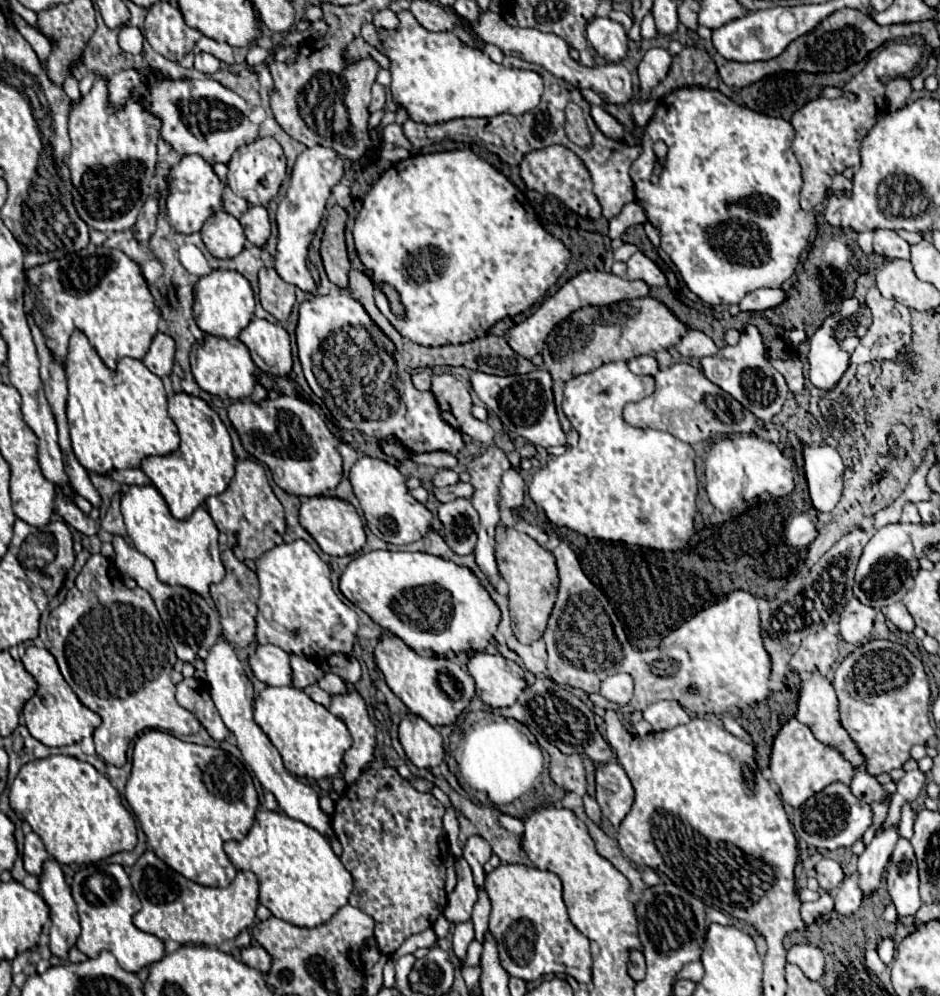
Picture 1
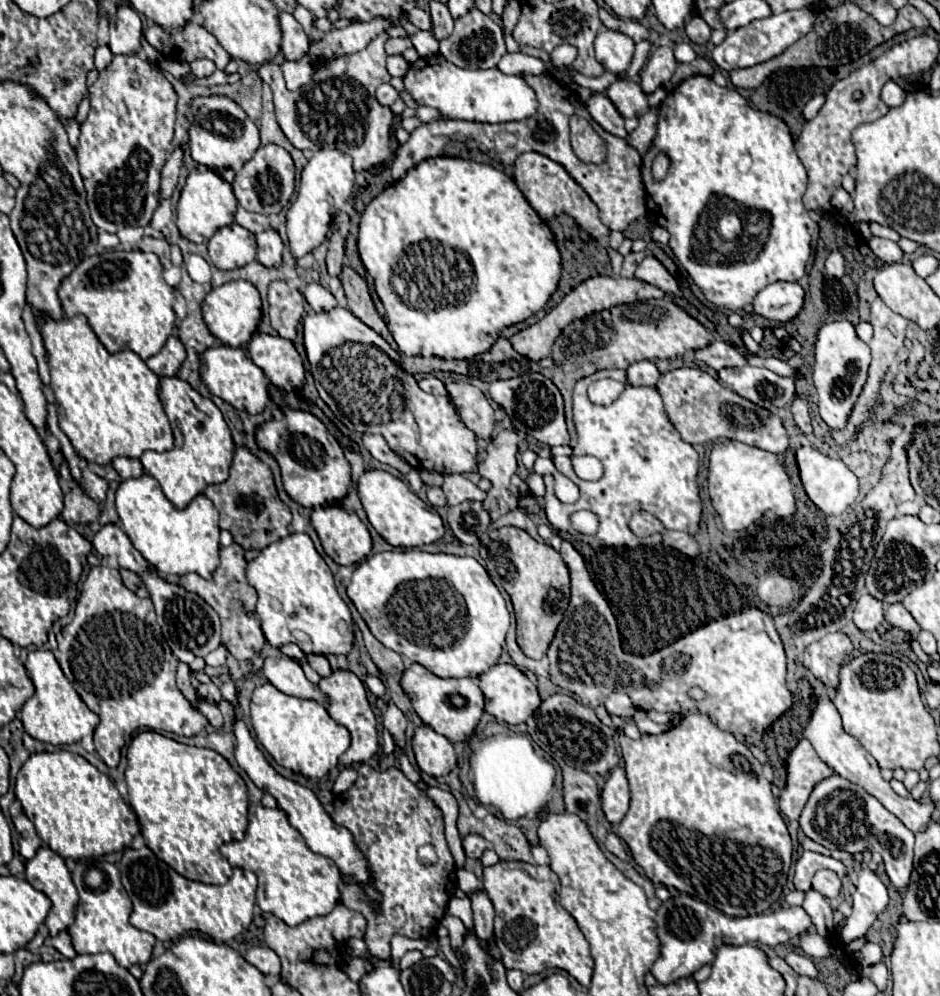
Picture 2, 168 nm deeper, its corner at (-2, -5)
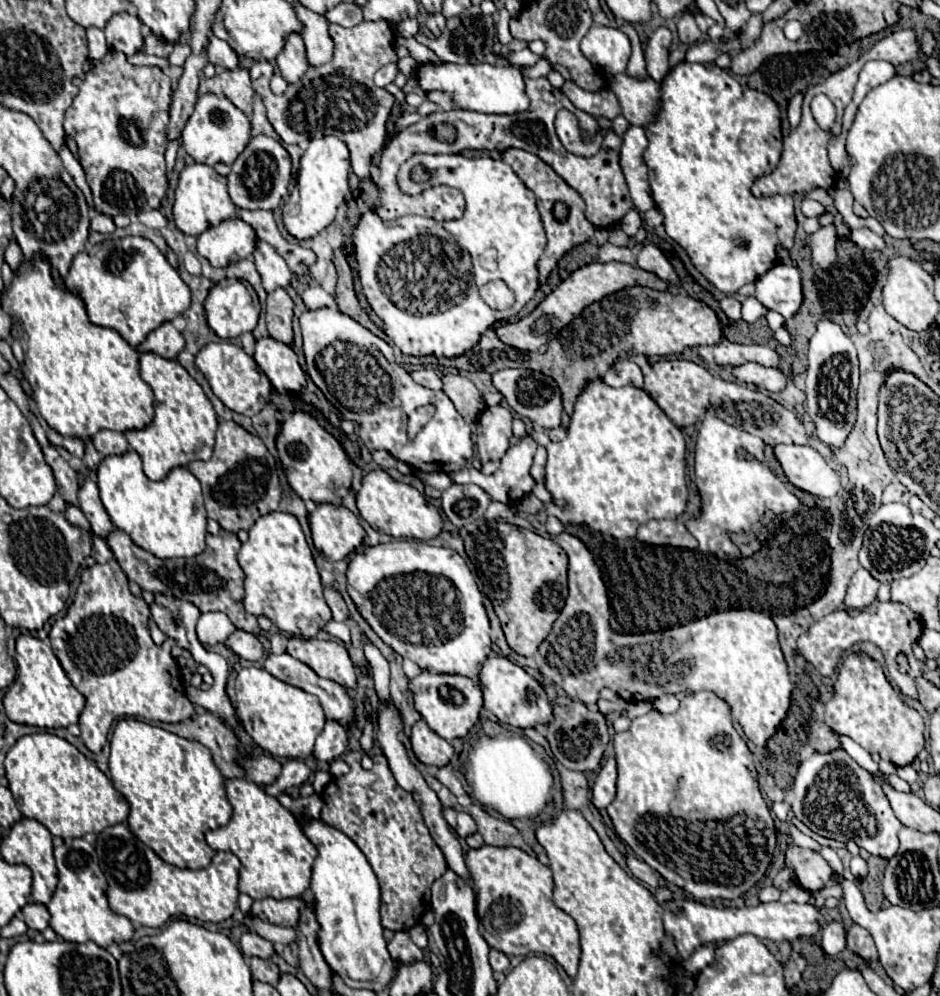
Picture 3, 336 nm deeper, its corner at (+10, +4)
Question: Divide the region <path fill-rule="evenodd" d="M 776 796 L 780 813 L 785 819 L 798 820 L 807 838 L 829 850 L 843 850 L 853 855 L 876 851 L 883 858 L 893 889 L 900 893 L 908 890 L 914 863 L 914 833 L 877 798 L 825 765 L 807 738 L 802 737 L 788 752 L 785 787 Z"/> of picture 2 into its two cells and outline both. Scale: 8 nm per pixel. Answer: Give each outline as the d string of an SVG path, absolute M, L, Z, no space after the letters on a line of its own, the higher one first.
M802 737L786 757L786 782L777 796L778 809L785 819L798 820L813 788L834 776L835 771L819 758L807 738Z
M836 773L822 780L809 795L798 823L807 838L829 850L843 850L853 855L876 851L883 858L893 889L900 893L908 890L914 863L914 833L861 786L849 783Z

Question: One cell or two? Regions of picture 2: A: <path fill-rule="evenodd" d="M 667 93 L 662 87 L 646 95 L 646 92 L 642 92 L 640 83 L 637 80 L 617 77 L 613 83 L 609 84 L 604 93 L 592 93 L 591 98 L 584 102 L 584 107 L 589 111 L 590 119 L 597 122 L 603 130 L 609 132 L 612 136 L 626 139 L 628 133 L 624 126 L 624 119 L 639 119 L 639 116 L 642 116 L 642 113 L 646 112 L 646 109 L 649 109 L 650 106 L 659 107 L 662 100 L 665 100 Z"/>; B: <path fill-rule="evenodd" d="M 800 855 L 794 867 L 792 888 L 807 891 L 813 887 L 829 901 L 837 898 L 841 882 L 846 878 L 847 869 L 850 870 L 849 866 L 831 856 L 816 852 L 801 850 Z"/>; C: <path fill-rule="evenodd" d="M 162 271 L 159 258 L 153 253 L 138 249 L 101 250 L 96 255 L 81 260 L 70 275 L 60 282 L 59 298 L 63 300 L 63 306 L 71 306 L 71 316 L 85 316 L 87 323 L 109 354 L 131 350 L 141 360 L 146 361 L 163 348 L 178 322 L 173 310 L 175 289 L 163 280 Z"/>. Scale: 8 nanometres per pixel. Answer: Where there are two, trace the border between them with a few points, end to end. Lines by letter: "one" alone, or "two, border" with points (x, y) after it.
A: two, border (604, 93), (613, 106), (623, 119)
B: two, border (844, 878), (833, 869), (821, 868), (812, 876), (812, 886)
C: one

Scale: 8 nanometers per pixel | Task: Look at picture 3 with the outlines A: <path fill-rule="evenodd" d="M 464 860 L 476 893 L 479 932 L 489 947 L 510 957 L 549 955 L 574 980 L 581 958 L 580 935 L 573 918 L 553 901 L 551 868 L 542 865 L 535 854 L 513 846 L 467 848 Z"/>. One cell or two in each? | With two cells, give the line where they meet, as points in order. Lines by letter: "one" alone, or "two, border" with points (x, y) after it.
A: one

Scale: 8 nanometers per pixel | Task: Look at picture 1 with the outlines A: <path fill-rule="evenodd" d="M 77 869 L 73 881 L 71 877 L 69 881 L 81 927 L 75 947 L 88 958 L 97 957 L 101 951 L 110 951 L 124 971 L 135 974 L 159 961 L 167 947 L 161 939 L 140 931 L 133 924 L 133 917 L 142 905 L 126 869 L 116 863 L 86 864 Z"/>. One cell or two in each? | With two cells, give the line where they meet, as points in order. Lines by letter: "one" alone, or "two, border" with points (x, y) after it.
A: one

